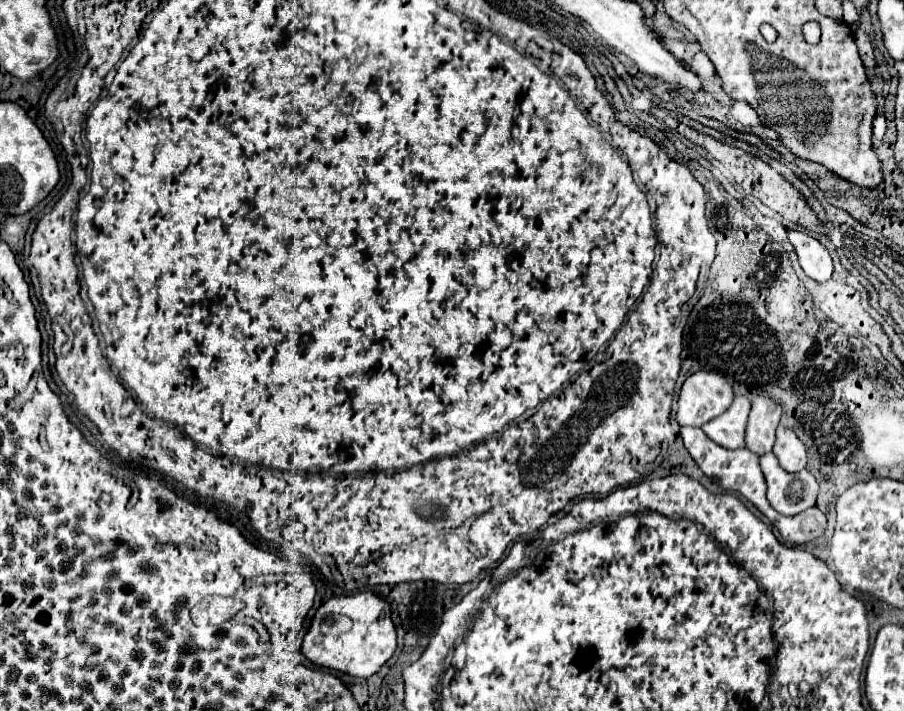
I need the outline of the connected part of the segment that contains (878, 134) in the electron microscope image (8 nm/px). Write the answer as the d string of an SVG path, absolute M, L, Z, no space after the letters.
M884 116L875 117L873 120L872 137L874 144L881 142L887 129L887 121Z

